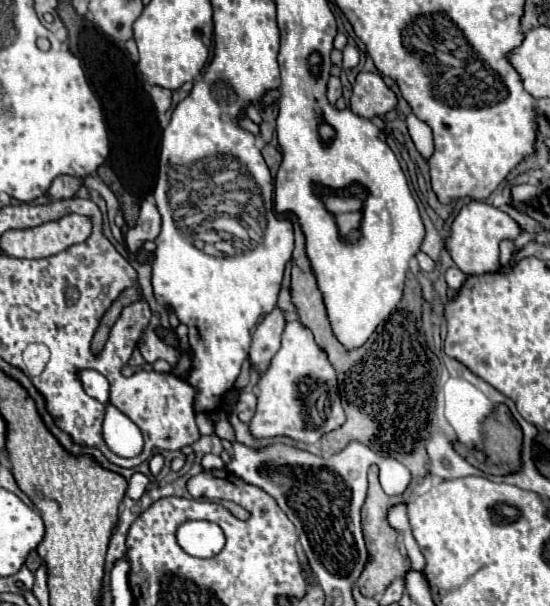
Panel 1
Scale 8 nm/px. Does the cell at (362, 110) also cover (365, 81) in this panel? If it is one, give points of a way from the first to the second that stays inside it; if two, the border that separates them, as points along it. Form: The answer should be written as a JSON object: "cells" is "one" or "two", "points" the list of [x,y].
{"cells":"one","points":[[369,96]]}

